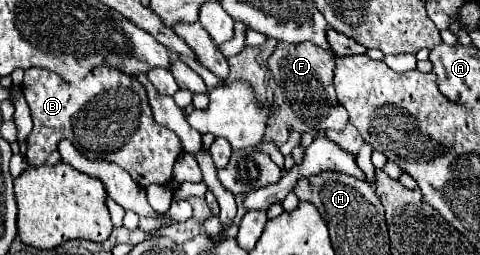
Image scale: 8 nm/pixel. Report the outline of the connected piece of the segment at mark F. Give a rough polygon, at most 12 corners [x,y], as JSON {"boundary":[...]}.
{"boundary":[[278,43],[268,67],[314,131],[342,131],[334,59],[312,43]]}

